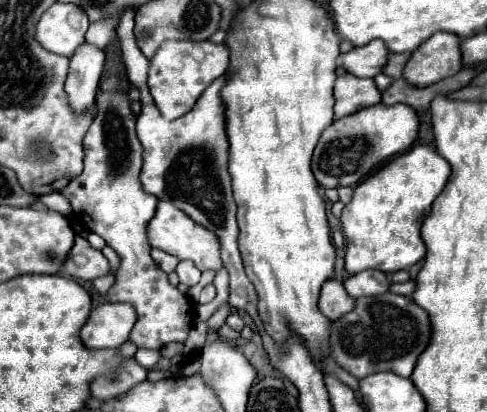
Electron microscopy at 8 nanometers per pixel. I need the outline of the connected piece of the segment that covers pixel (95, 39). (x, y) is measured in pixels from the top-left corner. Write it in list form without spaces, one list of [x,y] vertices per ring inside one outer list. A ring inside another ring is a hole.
[[[119,17],[91,23],[89,31],[87,31],[87,37],[85,37],[87,43],[91,43],[91,45],[95,45],[99,49],[105,49],[105,45],[115,37],[115,25],[117,23],[119,23]]]

